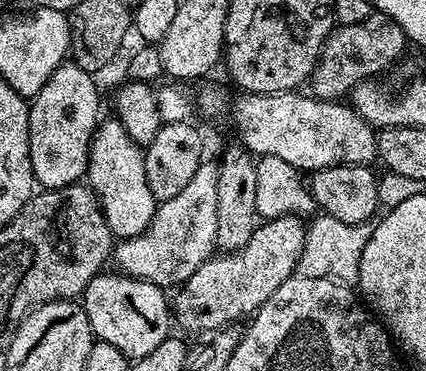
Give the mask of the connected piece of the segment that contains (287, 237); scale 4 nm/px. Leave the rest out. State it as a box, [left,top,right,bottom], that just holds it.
[173,216,307,335]

